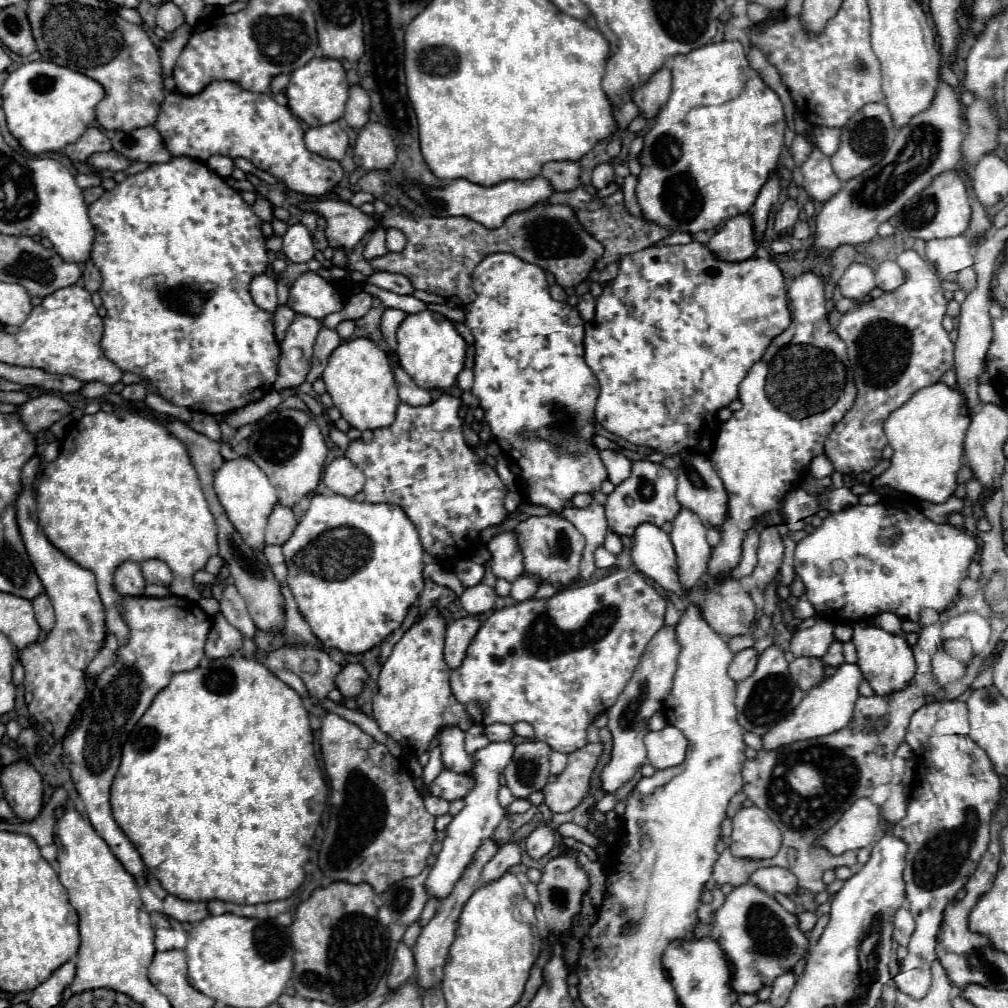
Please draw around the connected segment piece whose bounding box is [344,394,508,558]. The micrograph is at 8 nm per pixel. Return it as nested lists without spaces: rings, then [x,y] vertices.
[[[450,394],[440,396],[436,402],[428,406],[410,406],[400,404],[396,410],[396,420],[388,428],[376,428],[372,442],[354,440],[350,442],[348,450],[344,452],[366,476],[366,484],[362,488],[366,502],[378,504],[396,504],[400,506],[412,524],[416,526],[424,550],[432,558],[446,558],[452,550],[464,546],[468,540],[476,540],[482,530],[488,526],[500,524],[506,518],[504,496],[506,486],[498,478],[496,470],[484,464],[474,450],[466,444],[462,434],[462,418],[458,416],[460,398]]]

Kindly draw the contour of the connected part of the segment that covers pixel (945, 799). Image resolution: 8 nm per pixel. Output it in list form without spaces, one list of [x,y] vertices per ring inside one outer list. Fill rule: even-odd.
[[[944,700],[926,704],[914,712],[905,736],[905,742],[914,752],[916,778],[906,816],[894,824],[894,834],[908,844],[904,882],[916,930],[908,944],[908,956],[900,962],[900,974],[914,974],[916,978],[896,978],[896,984],[898,990],[910,994],[914,1000],[924,998],[930,988],[930,966],[936,960],[936,934],[944,918],[944,908],[964,888],[982,854],[988,850],[990,818],[1000,802],[1000,776],[992,770],[986,752],[966,736],[968,732],[966,704],[960,700]]]

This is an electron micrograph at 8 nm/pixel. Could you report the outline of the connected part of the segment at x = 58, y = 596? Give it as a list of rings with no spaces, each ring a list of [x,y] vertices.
[[[34,458],[28,468],[24,468],[24,476],[22,476],[24,490],[18,496],[18,526],[20,526],[22,540],[26,544],[28,556],[34,564],[34,570],[38,572],[38,578],[42,580],[44,592],[52,600],[52,606],[56,612],[56,624],[46,634],[44,640],[24,648],[20,662],[26,672],[24,688],[32,692],[32,702],[28,704],[30,716],[40,724],[48,720],[54,726],[52,736],[56,740],[62,740],[74,716],[78,714],[80,704],[86,698],[86,690],[88,690],[86,666],[94,660],[98,650],[104,646],[108,628],[106,628],[104,606],[96,590],[96,576],[90,570],[68,560],[58,548],[54,548],[36,522],[36,500],[32,492],[36,466],[38,466],[38,458]]]

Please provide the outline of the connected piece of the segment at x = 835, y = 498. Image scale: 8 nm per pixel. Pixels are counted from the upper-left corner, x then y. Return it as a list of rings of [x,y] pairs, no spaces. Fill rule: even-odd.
[[[836,488],[830,492],[828,496],[828,510],[830,512],[840,512],[848,506],[856,506],[858,504],[858,496],[854,496],[848,488]]]

